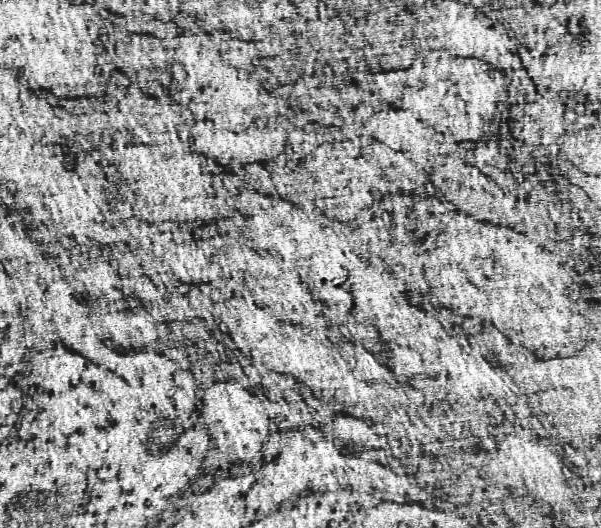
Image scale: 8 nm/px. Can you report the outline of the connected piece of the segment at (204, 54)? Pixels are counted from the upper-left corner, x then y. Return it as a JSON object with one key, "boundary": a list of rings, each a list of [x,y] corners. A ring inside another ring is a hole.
{"boundary":[[[206,30],[200,32],[184,32],[174,46],[174,74],[172,74],[172,84],[170,84],[170,92],[174,96],[174,100],[178,102],[178,106],[190,114],[194,114],[196,120],[195,126],[192,128],[192,134],[196,134],[196,124],[202,120],[212,120],[216,126],[226,128],[230,132],[242,132],[246,130],[254,118],[256,112],[262,108],[262,98],[258,94],[258,90],[248,82],[242,80],[238,76],[236,70],[228,68],[228,64],[224,62],[224,58],[218,52],[218,46],[214,42],[214,36]]]}

